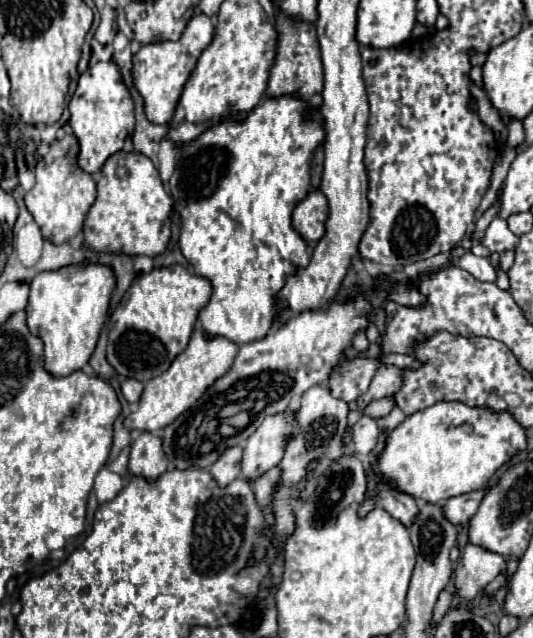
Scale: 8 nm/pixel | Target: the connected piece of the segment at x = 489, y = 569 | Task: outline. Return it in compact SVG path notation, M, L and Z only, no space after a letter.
M468 544L454 570L456 596L460 596L462 602L470 602L502 572L502 568L506 568L506 562L500 554L490 554L480 546Z

